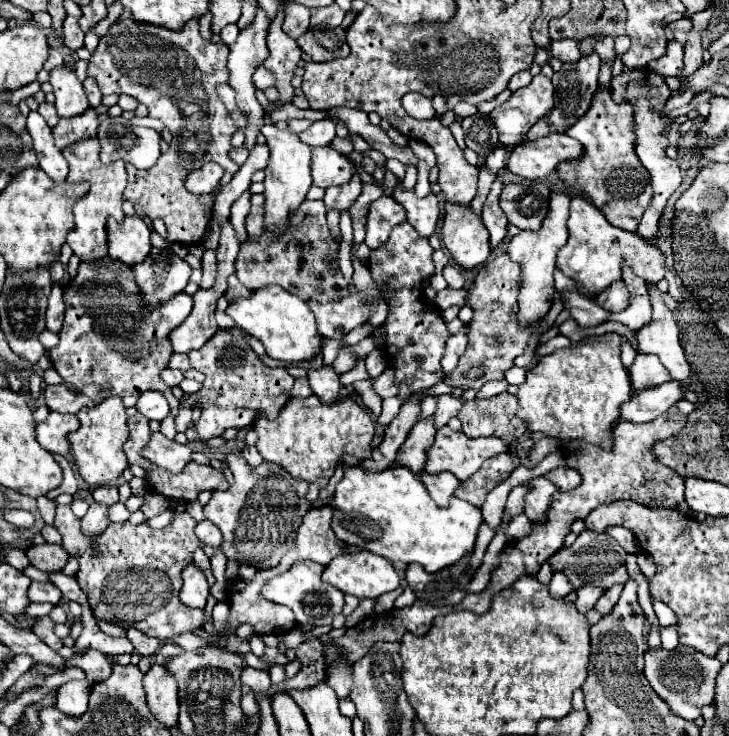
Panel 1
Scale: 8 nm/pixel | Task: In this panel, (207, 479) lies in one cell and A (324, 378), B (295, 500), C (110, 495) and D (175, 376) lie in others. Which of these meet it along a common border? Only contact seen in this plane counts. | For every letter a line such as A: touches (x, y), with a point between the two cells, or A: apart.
A: apart
B: touches (220, 489)
C: apart
D: apart

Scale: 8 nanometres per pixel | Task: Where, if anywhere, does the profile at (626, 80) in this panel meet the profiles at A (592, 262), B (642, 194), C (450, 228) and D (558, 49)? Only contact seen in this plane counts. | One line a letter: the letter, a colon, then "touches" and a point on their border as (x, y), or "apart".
A: touches (642, 237)
B: touches (635, 152)
C: apart
D: apart

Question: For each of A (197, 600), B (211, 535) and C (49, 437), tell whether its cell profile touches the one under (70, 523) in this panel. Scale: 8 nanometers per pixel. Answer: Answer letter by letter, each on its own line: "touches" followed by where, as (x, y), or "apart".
A: touches (181, 586)
B: touches (196, 534)
C: apart

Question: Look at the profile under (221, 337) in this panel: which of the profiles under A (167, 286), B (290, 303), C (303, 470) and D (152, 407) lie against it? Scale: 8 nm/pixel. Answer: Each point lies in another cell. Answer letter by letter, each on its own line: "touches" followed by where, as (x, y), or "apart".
A: apart
B: touches (241, 328)
C: touches (266, 415)
D: apart

